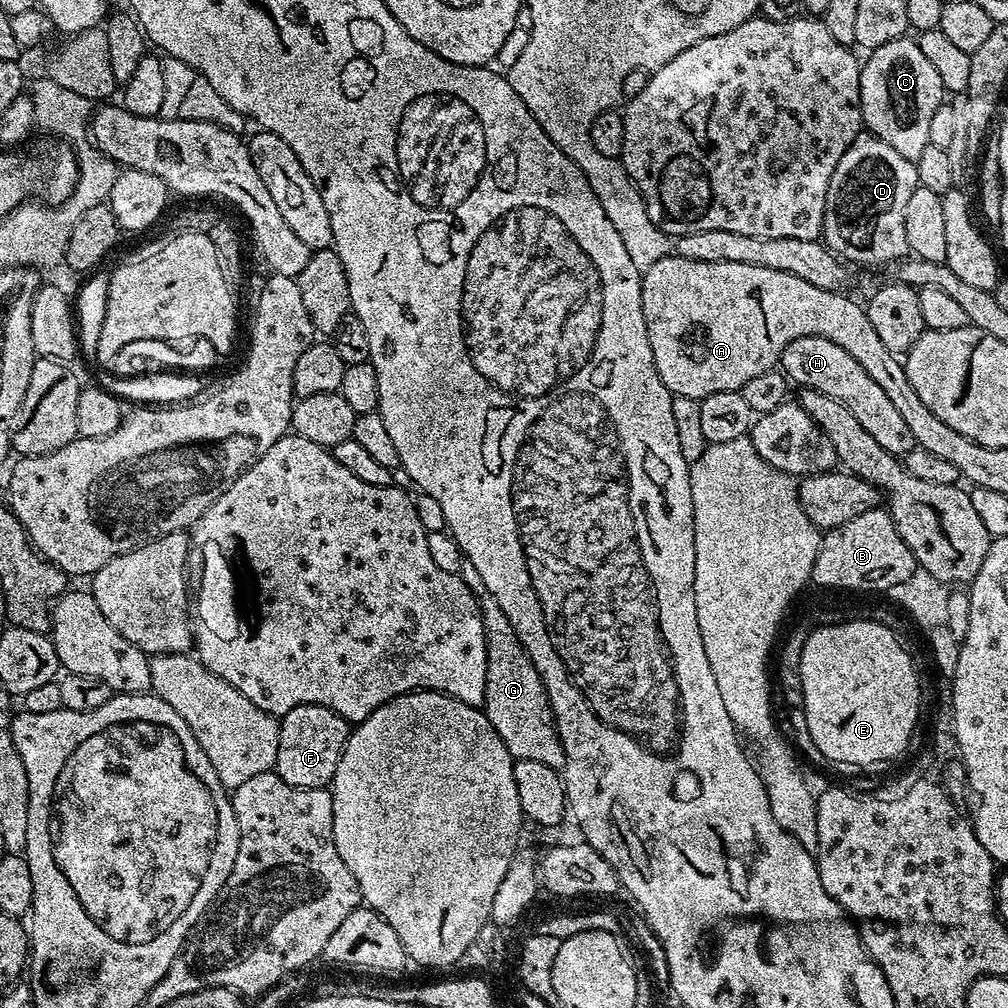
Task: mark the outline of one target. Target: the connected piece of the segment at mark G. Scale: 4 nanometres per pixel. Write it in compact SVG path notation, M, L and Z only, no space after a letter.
M487 594L481 595L479 601L484 630L488 634L486 694L482 710L486 718L490 718L490 726L494 726L503 751L508 752L513 761L530 759L557 770L563 769L564 751L558 738L556 719L548 701L546 686L513 632L506 614L502 614L498 602L494 602L494 598Z

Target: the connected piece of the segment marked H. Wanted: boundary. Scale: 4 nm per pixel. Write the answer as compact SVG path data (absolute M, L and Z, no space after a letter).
M794 338L794 342L782 350L779 367L793 385L813 388L842 402L842 406L846 406L846 410L852 411L854 418L858 418L858 423L874 434L882 450L890 450L890 454L903 458L911 448L916 447L914 434L910 434L906 421L899 416L890 398L886 398L882 389L870 379L870 374L866 374L866 370L862 370L862 366L858 366L858 362L854 362L854 358L850 358L842 346L834 346L830 338Z

